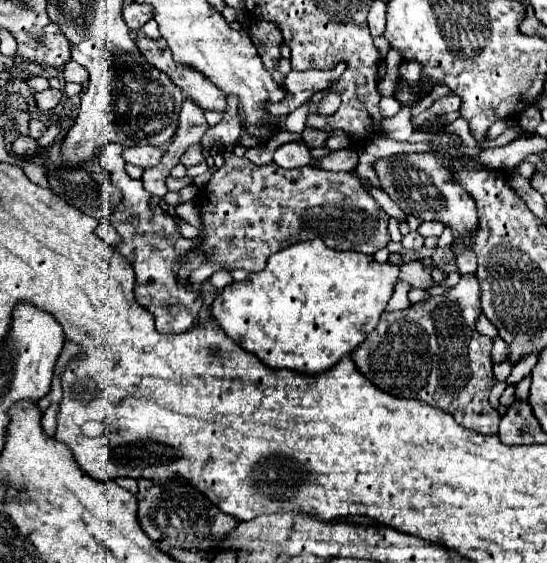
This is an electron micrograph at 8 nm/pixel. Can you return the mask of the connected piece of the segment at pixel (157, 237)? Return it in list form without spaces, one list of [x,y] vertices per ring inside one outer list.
[[[106,144],[102,148],[102,166],[104,170],[110,172],[112,176],[112,182],[116,182],[122,190],[124,190],[124,206],[120,206],[120,210],[116,214],[112,214],[112,224],[116,226],[118,234],[122,236],[122,242],[116,246],[116,252],[120,252],[124,258],[128,258],[128,262],[132,264],[134,272],[136,272],[136,286],[134,286],[134,298],[138,300],[140,306],[144,306],[148,312],[152,312],[156,316],[156,328],[166,334],[166,332],[184,332],[188,328],[192,328],[194,320],[196,320],[196,314],[202,306],[202,298],[198,292],[194,292],[192,288],[182,288],[176,284],[176,272],[172,270],[172,262],[176,262],[176,258],[180,258],[180,254],[184,254],[192,244],[200,242],[198,238],[196,240],[186,240],[180,236],[174,220],[170,214],[166,214],[160,206],[150,206],[150,198],[152,194],[142,186],[142,180],[132,180],[126,170],[124,170],[124,160],[120,158],[122,154],[122,146],[120,144]]]

